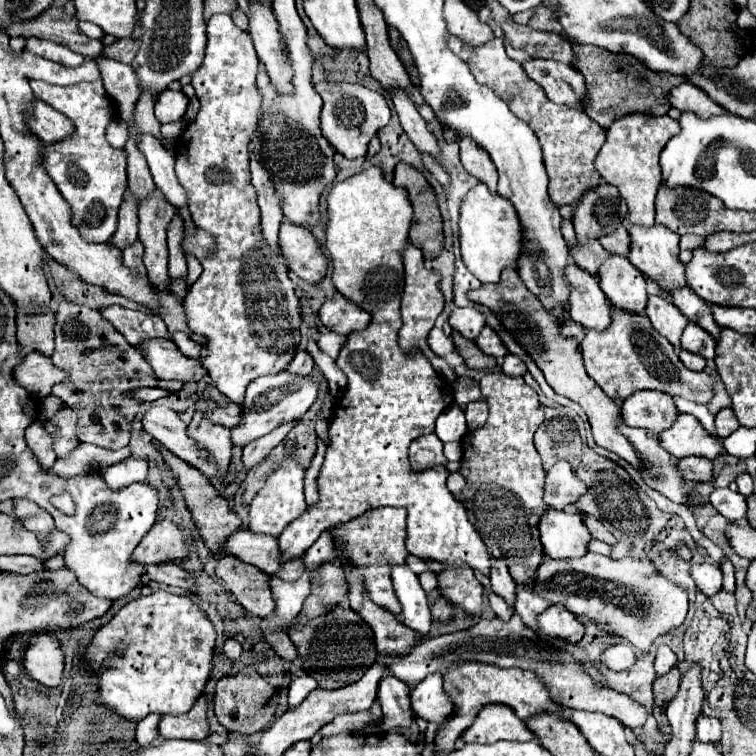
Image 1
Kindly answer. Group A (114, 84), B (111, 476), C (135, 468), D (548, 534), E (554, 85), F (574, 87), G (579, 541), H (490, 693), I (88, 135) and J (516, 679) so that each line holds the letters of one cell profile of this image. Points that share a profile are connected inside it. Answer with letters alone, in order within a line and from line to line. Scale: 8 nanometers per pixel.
A
B C
D G
E F
H J
I

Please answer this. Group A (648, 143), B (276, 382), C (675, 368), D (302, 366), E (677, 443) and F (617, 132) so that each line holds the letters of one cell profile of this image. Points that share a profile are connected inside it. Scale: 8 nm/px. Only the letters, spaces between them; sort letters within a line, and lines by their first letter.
A F
B
C
D
E

